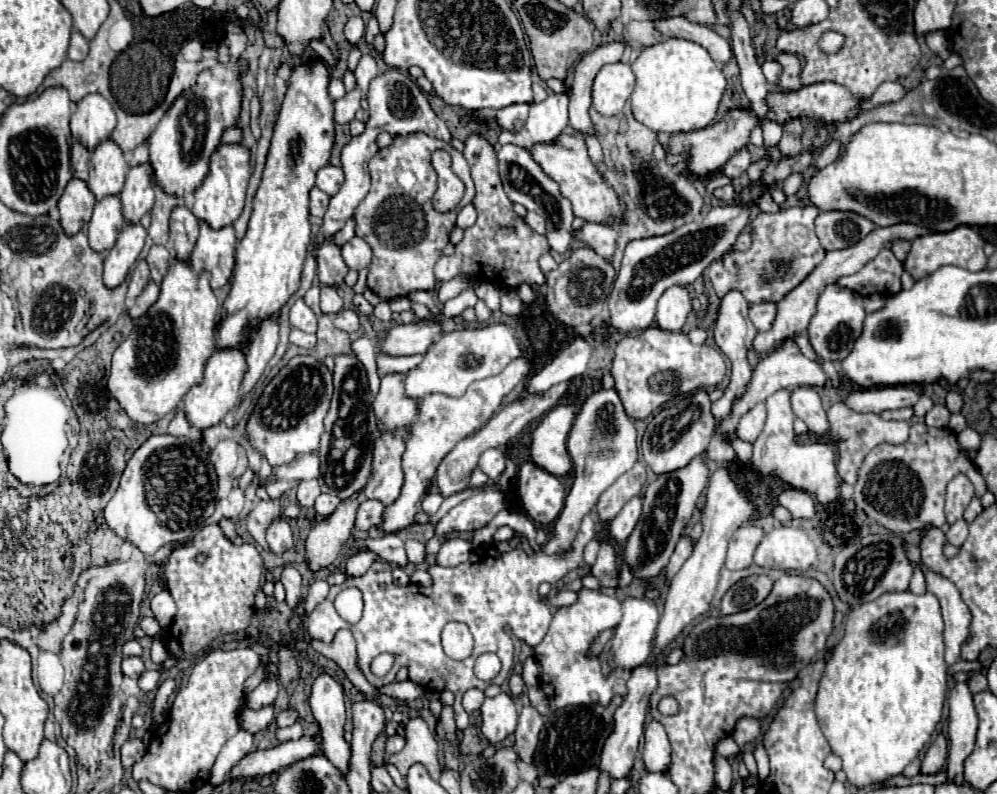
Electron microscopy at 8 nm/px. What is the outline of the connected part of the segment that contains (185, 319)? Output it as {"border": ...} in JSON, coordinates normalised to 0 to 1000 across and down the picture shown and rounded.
{"border":[[[173,325],[160,358],[158,378],[112,446],[108,494],[134,531],[158,531],[183,509],[193,486],[203,481],[205,458],[217,438],[217,395],[219,378],[211,363],[211,343],[197,345],[191,330]]]}

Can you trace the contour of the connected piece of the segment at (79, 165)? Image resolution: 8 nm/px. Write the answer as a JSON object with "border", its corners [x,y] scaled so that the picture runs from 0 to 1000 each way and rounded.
{"border":[[[74,179],[74,181],[72,181],[72,194],[70,194],[70,202],[72,202],[72,214],[74,214],[74,222],[76,222],[76,224],[82,224],[82,227],[88,227],[90,189],[88,189],[86,184],[82,184],[80,179]]]}

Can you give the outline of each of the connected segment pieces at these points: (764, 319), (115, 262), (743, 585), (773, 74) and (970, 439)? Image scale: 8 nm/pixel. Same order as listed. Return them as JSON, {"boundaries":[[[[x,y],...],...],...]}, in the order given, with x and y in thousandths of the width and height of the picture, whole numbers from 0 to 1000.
{"boundaries":[[[[768,380],[768,383],[752,385],[752,403],[760,418],[768,418],[774,411],[776,401],[778,401],[778,383]]],[[[140,280],[124,282],[114,312],[108,315],[104,322],[104,358],[108,358],[108,363],[124,355],[130,335],[142,317],[146,295],[148,290]]],[[[756,723],[750,728],[740,730],[724,753],[722,771],[724,773],[738,773],[762,761],[774,743],[774,728],[768,723]]],[[[766,78],[766,81],[764,81],[764,91],[766,91],[770,106],[774,108],[774,113],[776,113],[776,116],[782,116],[782,108],[778,106],[778,101],[780,101],[780,96],[782,96],[782,81],[778,81],[778,78]]],[[[967,539],[965,544],[959,547],[959,552],[967,567],[981,567],[983,564],[983,549],[977,539]]]]}

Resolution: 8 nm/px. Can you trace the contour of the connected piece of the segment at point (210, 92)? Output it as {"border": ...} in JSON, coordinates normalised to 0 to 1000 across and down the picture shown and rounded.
{"border":[[[233,73],[229,78],[219,78],[213,86],[205,86],[199,93],[199,103],[195,111],[185,113],[160,151],[158,161],[148,174],[150,186],[150,207],[154,212],[156,232],[164,237],[164,242],[173,242],[177,247],[185,247],[187,242],[195,242],[205,222],[209,219],[211,194],[221,181],[225,164],[233,161],[241,151],[243,134],[243,91],[249,81],[243,73]]]}

